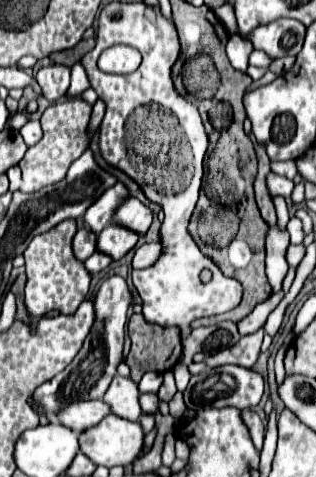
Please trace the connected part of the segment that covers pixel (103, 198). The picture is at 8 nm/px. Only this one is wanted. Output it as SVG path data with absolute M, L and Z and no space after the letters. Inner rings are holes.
M116 183L112 189L102 193L84 213L82 217L84 227L88 227L92 233L98 235L106 225L110 225L110 213L114 213L114 205L118 205L122 197L128 197L128 191L122 183Z

